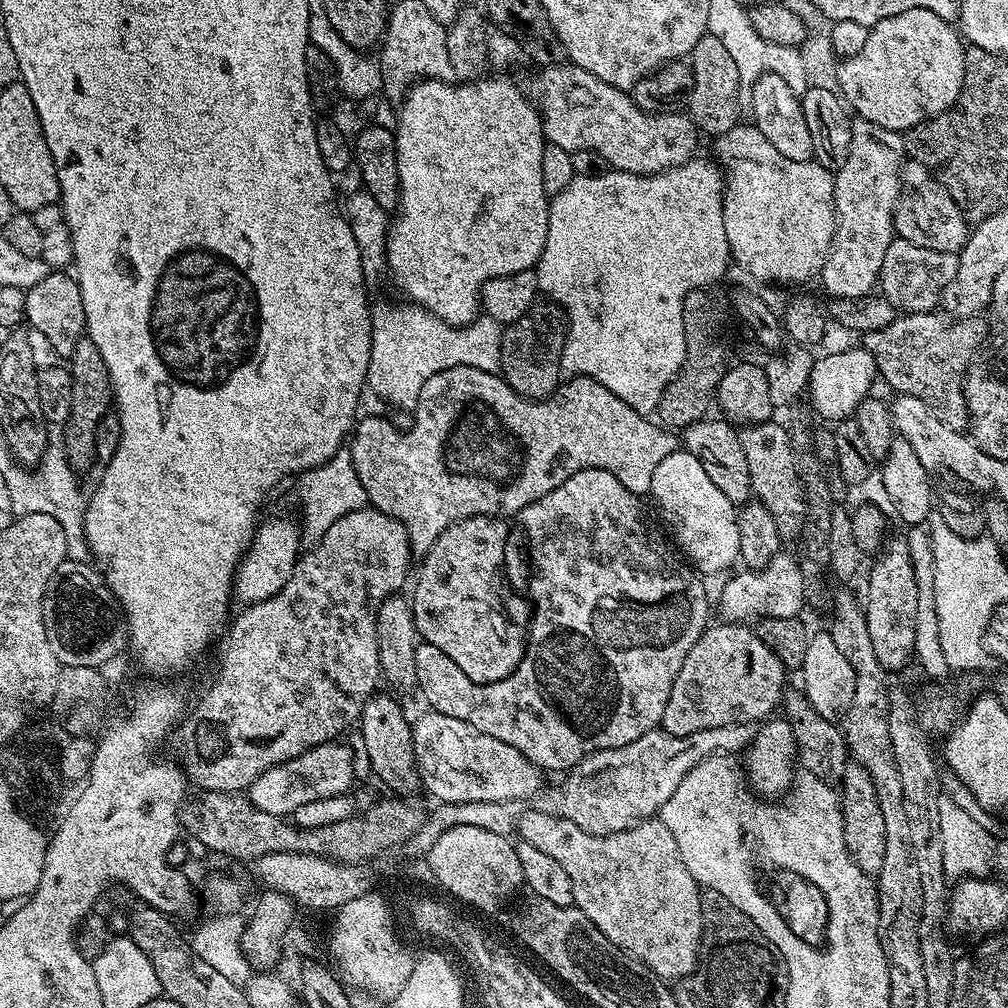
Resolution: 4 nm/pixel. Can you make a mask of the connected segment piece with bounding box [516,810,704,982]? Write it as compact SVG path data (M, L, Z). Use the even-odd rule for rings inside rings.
M526 810L516 824L516 832L519 839L550 854L550 858L556 859L566 869L566 874L570 874L573 905L580 908L612 944L640 960L665 982L681 980L696 970L700 959L700 935L704 929L700 901L702 889L690 870L686 870L686 862L682 862L682 854L678 854L678 845L674 843L674 834L666 830L659 818L640 820L621 832L595 836L566 818Z

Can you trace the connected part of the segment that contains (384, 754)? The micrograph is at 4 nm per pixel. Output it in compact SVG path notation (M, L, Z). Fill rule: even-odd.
M373 694L360 712L358 729L360 740L364 743L364 752L368 755L368 764L372 772L389 788L389 793L400 798L408 798L412 792L420 792L422 785L416 773L414 750L412 749L412 724L404 717L404 712L388 696Z

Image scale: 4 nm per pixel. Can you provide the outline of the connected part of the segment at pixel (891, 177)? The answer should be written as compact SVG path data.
M859 118L852 120L850 126L850 154L846 158L846 162L834 172L834 210L836 211L836 232L832 236L832 247L824 260L824 267L820 269L818 277L819 283L824 283L824 288L829 292L829 297L841 300L842 298L862 298L869 295L877 287L880 271L882 270L882 258L886 258L886 250L890 246L890 242L894 238L894 229L892 227L892 217L896 210L896 205L902 195L902 181L900 178L900 169L905 163L906 153L904 150L903 135L894 130L886 130L882 126L874 126L874 122L862 120Z

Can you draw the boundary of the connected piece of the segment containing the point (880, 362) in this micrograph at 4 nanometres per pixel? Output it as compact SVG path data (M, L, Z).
M935 311L910 312L897 315L894 322L890 322L882 330L865 332L862 336L862 346L874 358L876 370L881 381L889 384L889 389L896 393L899 388L916 388L916 392L924 392L924 388L936 388L936 400L928 400L926 406L946 422L946 426L960 430L960 416L968 416L968 407L964 397L964 375L960 368L968 370L968 363L976 355L986 336L986 324L980 318L956 318L951 324L943 315L936 316Z

